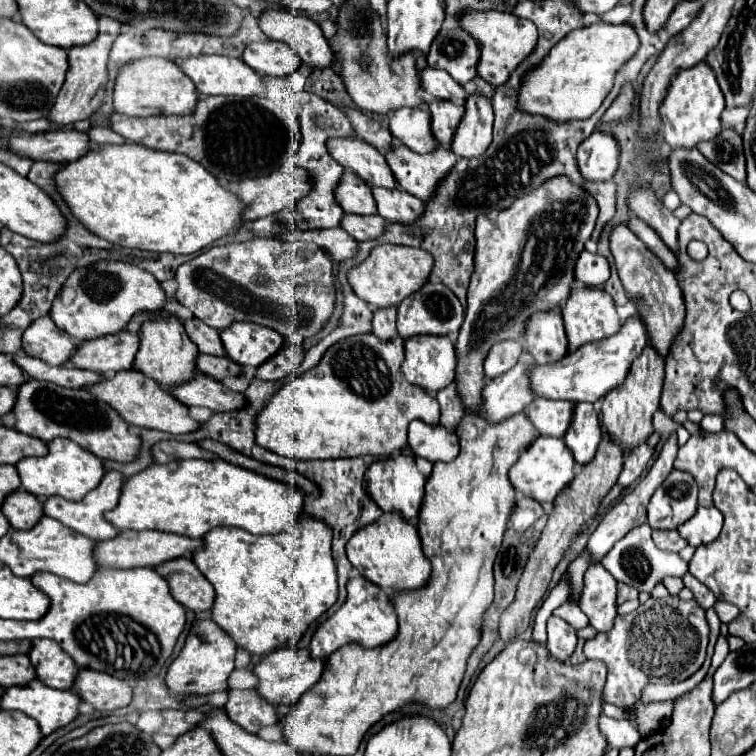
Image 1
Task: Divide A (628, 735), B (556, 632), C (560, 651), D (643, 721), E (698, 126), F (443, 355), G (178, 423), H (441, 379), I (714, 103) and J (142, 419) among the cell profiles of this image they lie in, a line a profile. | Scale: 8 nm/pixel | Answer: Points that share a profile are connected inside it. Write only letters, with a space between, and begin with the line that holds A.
A
B C
D
E I
F H
G J

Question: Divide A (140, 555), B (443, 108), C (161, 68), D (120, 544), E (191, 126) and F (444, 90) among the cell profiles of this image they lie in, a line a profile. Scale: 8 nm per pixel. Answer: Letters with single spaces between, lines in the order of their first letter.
A D
B
C
E
F

